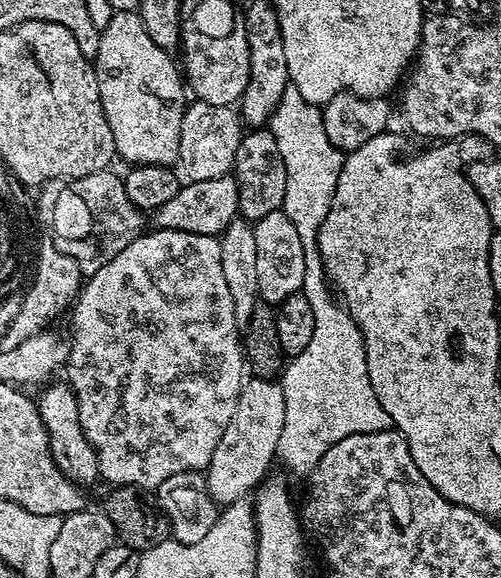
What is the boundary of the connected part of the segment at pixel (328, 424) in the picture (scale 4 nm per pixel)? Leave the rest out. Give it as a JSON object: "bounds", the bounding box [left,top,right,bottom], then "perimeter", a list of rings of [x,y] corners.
{"bounds":[270,86,390,473],"perimeter":[[[291,86],[284,91],[272,112],[270,131],[285,164],[286,190],[282,210],[298,229],[306,258],[302,294],[314,309],[314,335],[306,350],[291,357],[282,372],[286,414],[278,456],[284,459],[286,467],[307,473],[315,468],[322,454],[342,438],[350,438],[350,434],[385,431],[390,421],[370,386],[362,334],[347,311],[339,303],[332,304],[333,293],[324,275],[320,251],[316,249],[316,236],[332,208],[345,153],[339,152],[326,136],[323,111],[306,102],[306,98]]]}

